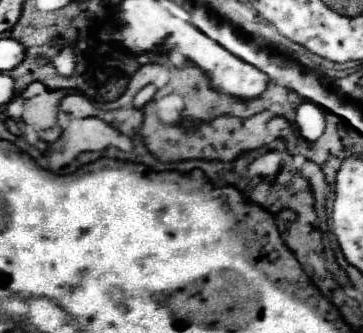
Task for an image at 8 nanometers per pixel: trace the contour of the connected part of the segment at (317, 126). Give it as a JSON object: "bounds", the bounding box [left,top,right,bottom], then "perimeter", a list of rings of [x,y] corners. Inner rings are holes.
{"bounds":[295,102,326,142],"perimeter":[[[304,102],[296,110],[295,117],[296,126],[300,130],[300,134],[314,142],[322,136],[324,128],[326,128],[326,120],[324,120],[324,110],[312,102]]]}

